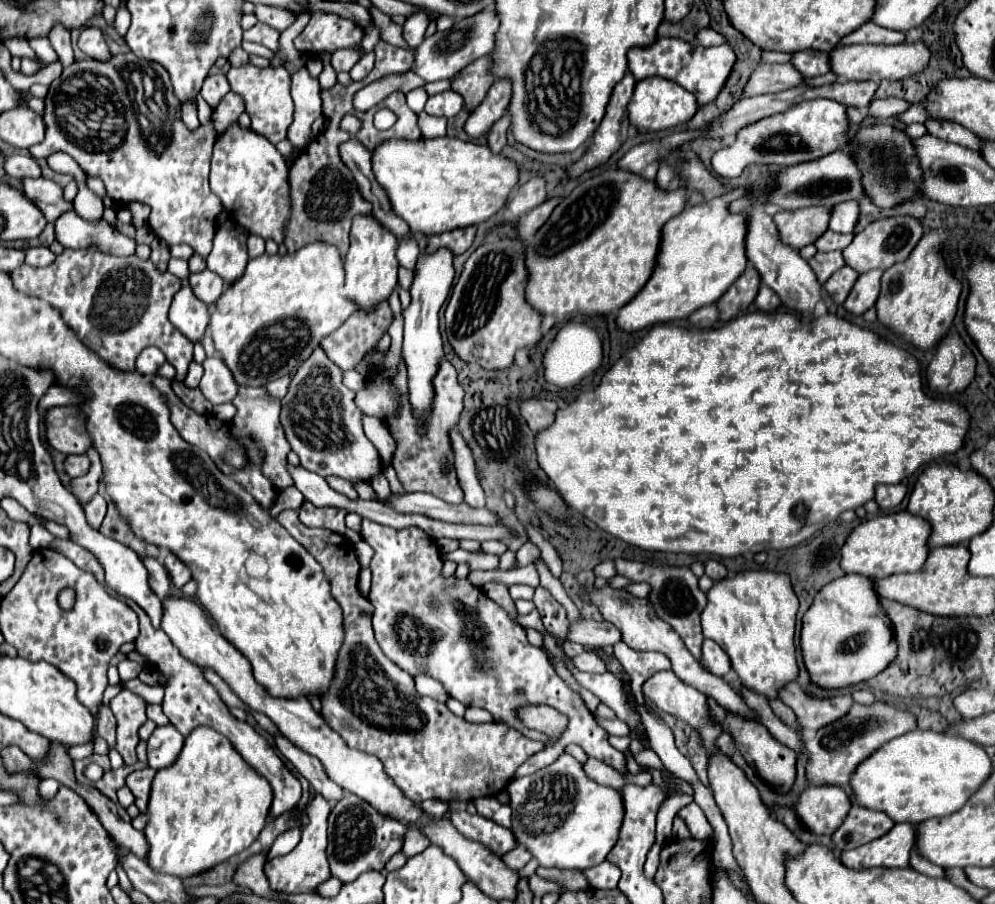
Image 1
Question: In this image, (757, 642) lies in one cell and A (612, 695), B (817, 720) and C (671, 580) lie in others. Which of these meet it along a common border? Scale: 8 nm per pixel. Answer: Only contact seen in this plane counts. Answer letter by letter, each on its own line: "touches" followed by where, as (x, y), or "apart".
A: apart
B: touches (784, 686)
C: touches (701, 615)

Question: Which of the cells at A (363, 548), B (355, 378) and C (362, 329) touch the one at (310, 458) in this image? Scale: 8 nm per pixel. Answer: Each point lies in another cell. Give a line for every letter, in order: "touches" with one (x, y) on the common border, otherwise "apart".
A: apart
B: touches (345, 385)
C: touches (331, 359)

